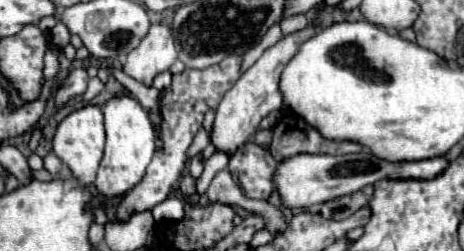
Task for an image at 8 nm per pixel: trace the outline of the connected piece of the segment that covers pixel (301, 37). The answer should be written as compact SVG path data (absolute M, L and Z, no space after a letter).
M308 26L304 30L298 30L294 34L284 36L278 44L274 44L272 48L268 48L252 68L248 68L238 82L224 94L222 102L216 108L216 118L212 124L212 132L210 132L210 142L214 144L216 152L224 152L228 156L232 156L242 144L250 142L260 126L260 120L264 116L268 116L274 110L280 110L284 100L282 100L282 92L278 88L280 82L280 74L286 66L286 62L290 62L290 58L296 54L298 46L302 42L306 42L306 38L314 36L314 26Z

